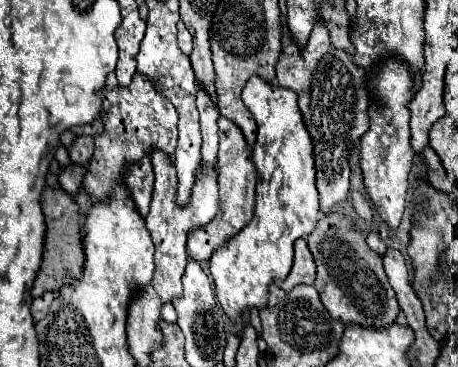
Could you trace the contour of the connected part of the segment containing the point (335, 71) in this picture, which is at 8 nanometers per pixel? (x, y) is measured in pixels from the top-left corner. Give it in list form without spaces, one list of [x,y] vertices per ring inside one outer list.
[[[282,16],[282,54],[276,64],[278,86],[290,88],[298,94],[298,106],[302,110],[306,128],[314,140],[316,180],[320,192],[320,210],[330,212],[338,202],[348,196],[350,188],[350,148],[368,130],[368,90],[364,90],[364,70],[354,66],[344,50],[332,46],[328,30],[316,22],[304,48],[298,48],[292,34],[286,28]]]

